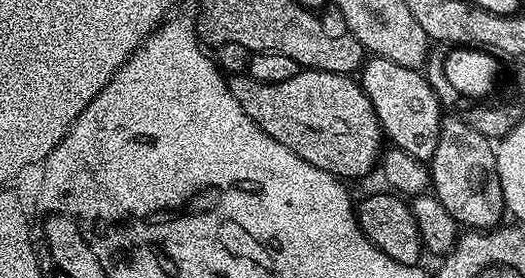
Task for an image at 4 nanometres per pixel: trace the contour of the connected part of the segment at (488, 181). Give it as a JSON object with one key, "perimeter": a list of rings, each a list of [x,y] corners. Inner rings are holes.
{"perimeter":[[[446,114],[442,118],[439,141],[435,145],[435,153],[428,168],[432,194],[436,195],[446,213],[462,228],[492,229],[504,220],[501,218],[506,218],[503,185],[497,172],[497,153],[494,144],[487,137],[483,137],[483,133],[471,129],[471,125],[467,125],[467,121],[460,114]]]}

